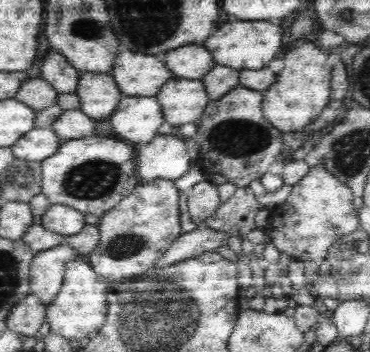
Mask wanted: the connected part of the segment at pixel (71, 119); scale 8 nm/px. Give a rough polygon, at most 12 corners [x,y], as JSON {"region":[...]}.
{"region":[[62,110],[52,129],[59,142],[95,132],[96,119],[79,110]]}

